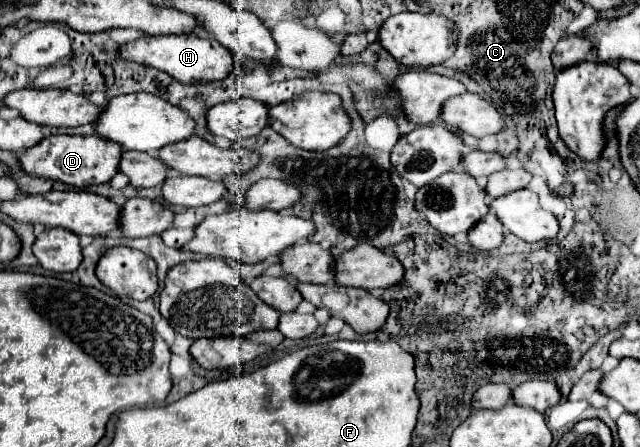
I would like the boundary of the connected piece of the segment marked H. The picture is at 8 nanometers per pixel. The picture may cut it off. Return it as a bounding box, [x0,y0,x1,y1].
[119,35,235,83]

